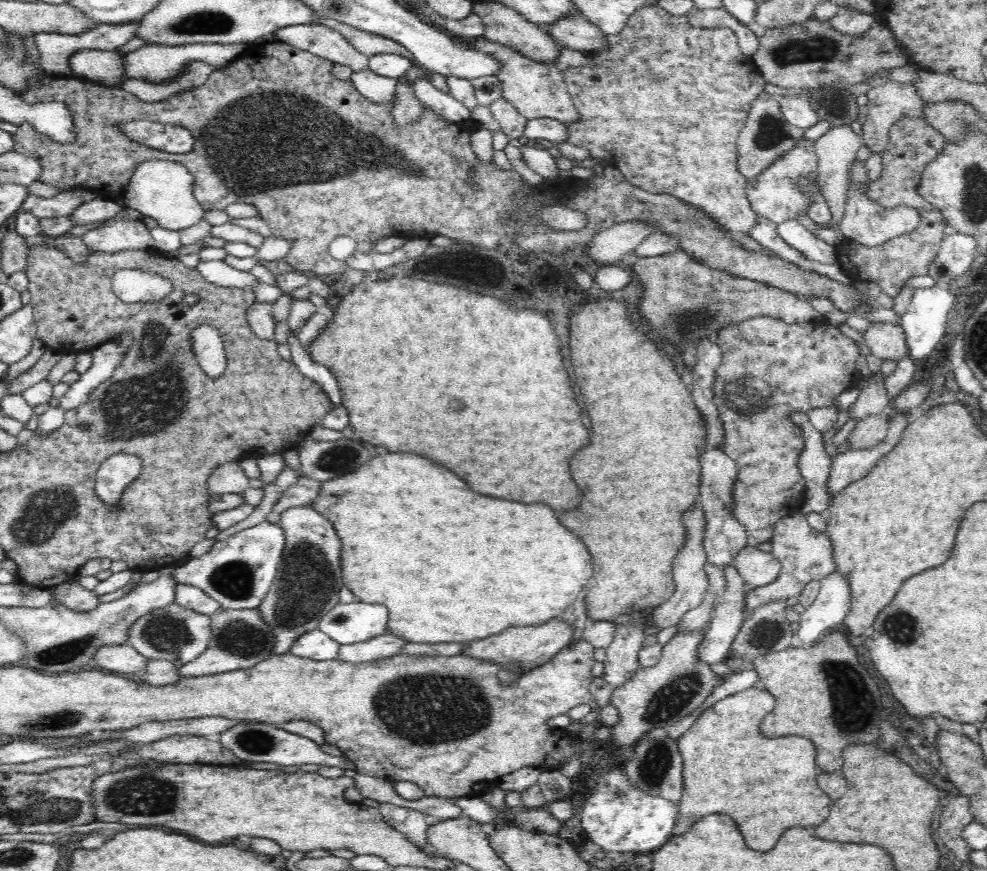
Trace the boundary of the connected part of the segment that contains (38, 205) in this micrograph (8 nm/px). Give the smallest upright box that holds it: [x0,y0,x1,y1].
[22,188,97,218]

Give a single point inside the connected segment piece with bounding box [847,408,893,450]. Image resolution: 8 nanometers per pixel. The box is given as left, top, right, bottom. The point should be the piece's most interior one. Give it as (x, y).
(869, 432)

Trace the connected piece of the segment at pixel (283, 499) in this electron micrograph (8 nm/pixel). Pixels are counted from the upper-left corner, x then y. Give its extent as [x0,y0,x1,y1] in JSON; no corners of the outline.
[266,476,322,524]

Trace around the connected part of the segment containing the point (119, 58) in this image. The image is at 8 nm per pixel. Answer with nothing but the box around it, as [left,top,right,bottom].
[69,50,127,86]

